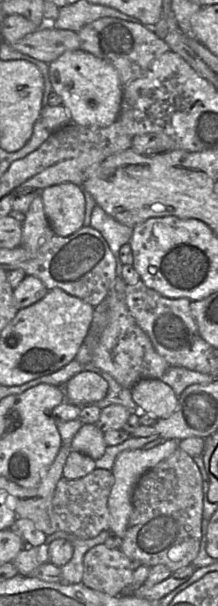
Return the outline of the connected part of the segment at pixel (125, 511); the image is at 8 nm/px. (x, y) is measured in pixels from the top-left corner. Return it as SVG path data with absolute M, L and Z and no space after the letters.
M171 439L151 449L130 449L122 451L117 455L111 470L114 475L114 484L108 498L108 508L110 512L110 529L120 538L123 539L127 531L129 518L133 510L134 488L137 482L143 474L171 456L178 448L179 441Z

